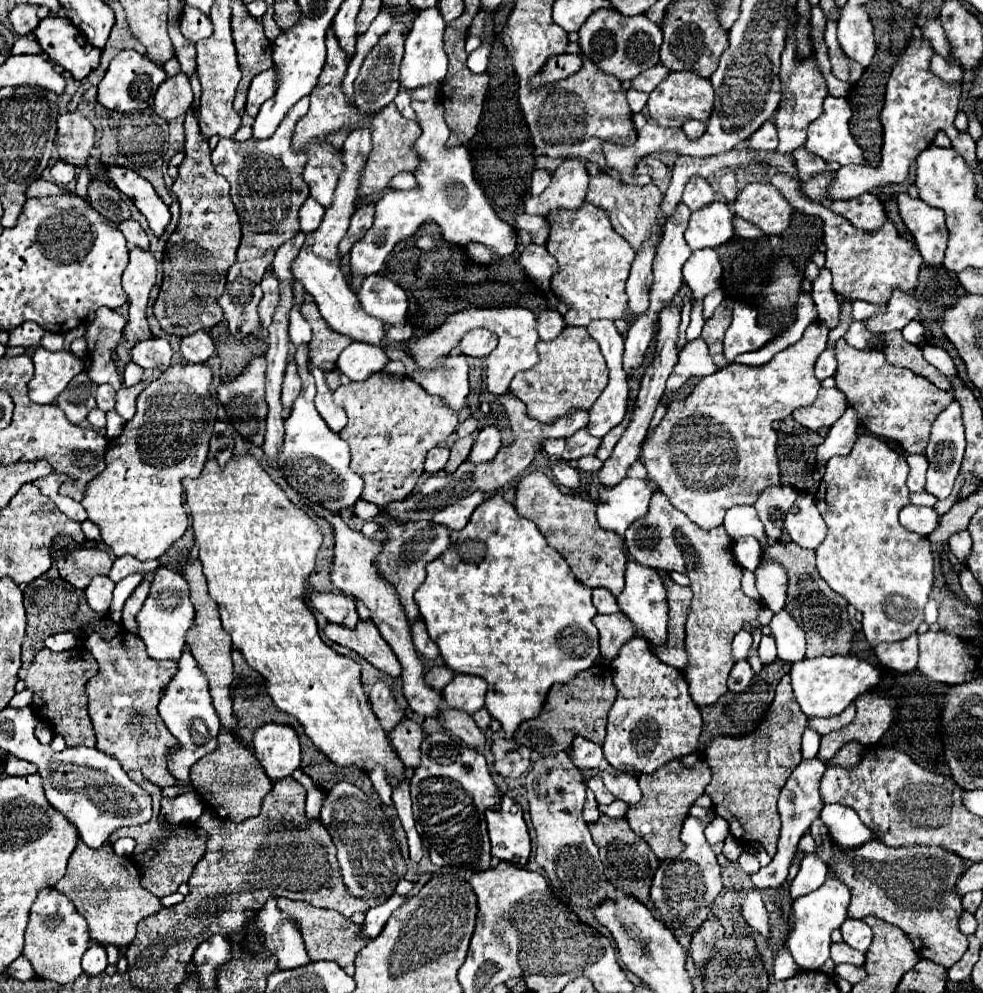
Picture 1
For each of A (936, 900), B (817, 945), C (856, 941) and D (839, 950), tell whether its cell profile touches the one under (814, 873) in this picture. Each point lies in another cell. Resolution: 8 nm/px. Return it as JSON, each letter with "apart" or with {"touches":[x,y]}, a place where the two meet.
{"A":{"touches":[822,859]},"B":{"touches":[816,889]},"C":"apart","D":"apart"}

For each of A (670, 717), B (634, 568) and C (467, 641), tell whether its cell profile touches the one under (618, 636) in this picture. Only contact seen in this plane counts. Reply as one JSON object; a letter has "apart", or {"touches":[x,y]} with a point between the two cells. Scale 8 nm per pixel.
{"A":{"touches":[620,648]},"B":{"touches":[629,621]},"C":{"touches":[598,636]}}

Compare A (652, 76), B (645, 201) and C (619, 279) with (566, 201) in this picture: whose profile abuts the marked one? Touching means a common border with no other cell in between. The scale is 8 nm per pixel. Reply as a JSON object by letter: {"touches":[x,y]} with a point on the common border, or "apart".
{"A":"apart","B":{"touches":[587,189]},"C":{"touches":[565,210]}}

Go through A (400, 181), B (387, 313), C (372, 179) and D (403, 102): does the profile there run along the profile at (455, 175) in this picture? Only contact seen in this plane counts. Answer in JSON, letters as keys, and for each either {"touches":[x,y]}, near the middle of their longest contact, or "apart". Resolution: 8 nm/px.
{"A":{"touches":[408,189]},"B":{"touches":[365,279]},"C":{"touches":[414,147]},"D":{"touches":[414,110]}}

